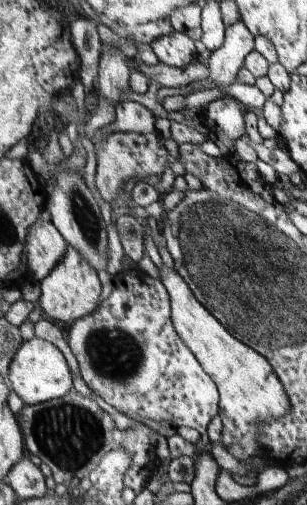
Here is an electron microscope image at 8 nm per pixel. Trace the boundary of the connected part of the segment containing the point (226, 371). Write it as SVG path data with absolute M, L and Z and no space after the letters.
M164 264L154 275L167 291L170 300L171 322L185 345L191 349L203 370L217 385L220 396L219 417L223 421L221 441L225 449L237 460L261 456L261 443L257 441L259 425L267 419L285 417L291 409L289 397L273 372L267 359L230 335L197 301L181 275Z

